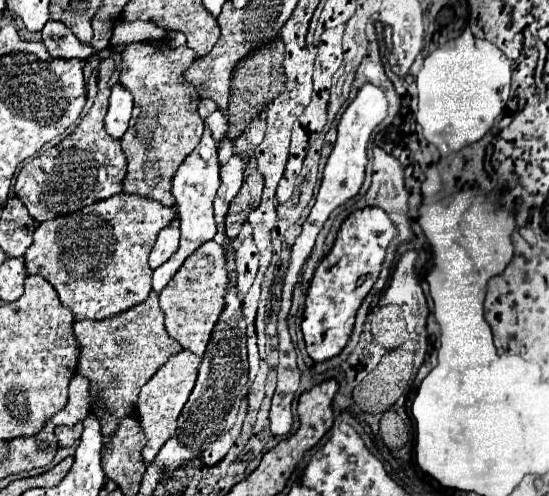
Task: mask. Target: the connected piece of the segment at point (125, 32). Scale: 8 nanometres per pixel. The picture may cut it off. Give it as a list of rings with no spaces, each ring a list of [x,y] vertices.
[[[131,21],[131,23],[121,23],[113,29],[111,45],[127,45],[133,41],[161,41],[165,39],[167,29],[149,23],[149,21]]]

